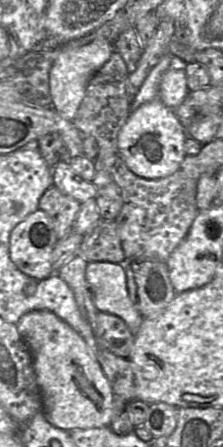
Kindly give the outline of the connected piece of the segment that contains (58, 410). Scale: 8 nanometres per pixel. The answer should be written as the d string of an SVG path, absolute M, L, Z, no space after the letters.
M48 310L30 311L16 325L32 355L42 399L42 413L47 422L65 431L110 427L113 392L83 337Z

